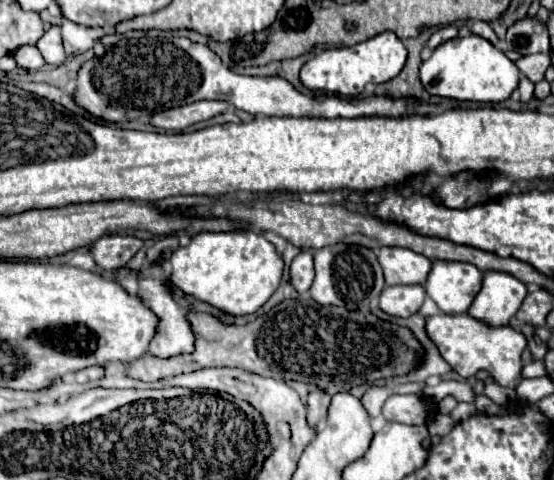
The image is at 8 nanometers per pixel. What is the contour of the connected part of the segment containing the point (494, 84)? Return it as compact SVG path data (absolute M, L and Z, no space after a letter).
M481 36L453 38L437 46L429 60L421 64L421 82L429 94L453 98L453 100L473 100L473 102L503 102L519 84L519 70L501 50Z

